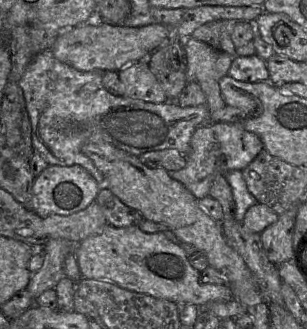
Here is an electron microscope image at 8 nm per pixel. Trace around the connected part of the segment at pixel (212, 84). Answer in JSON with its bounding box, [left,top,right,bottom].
[179,37,232,113]

